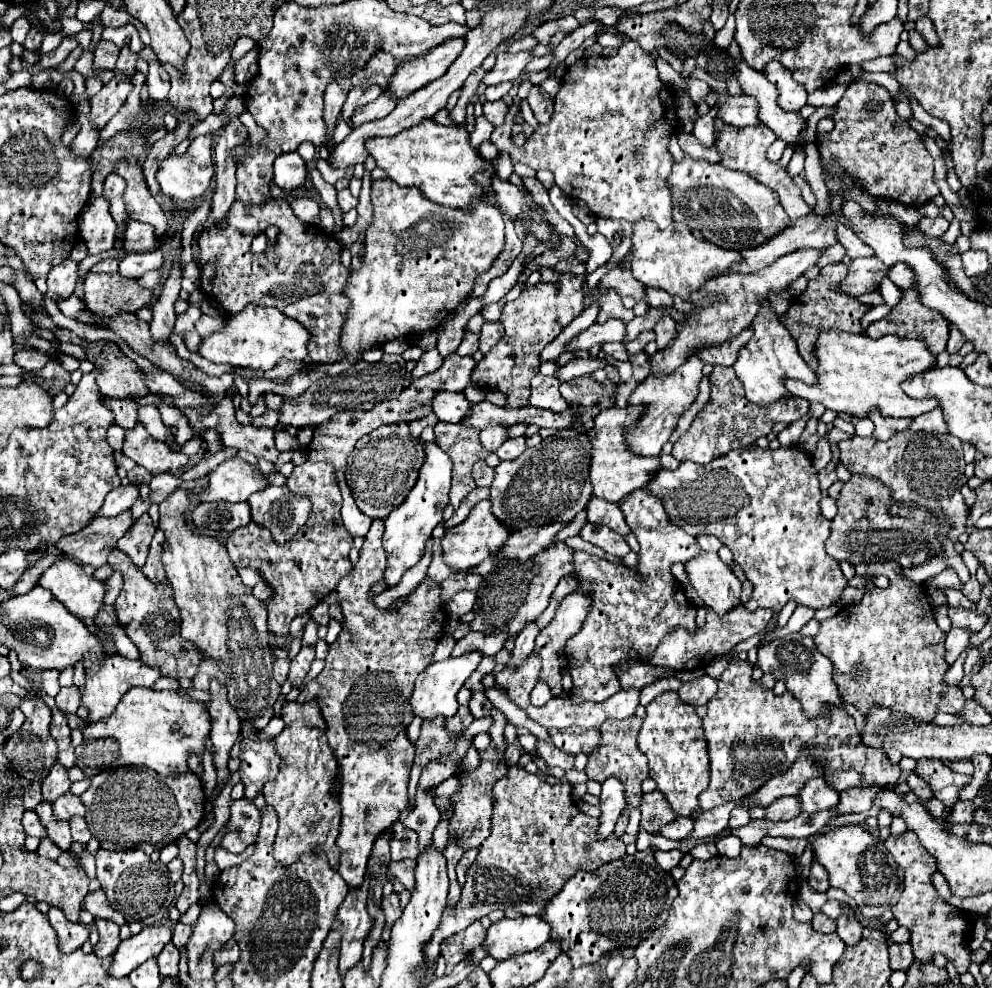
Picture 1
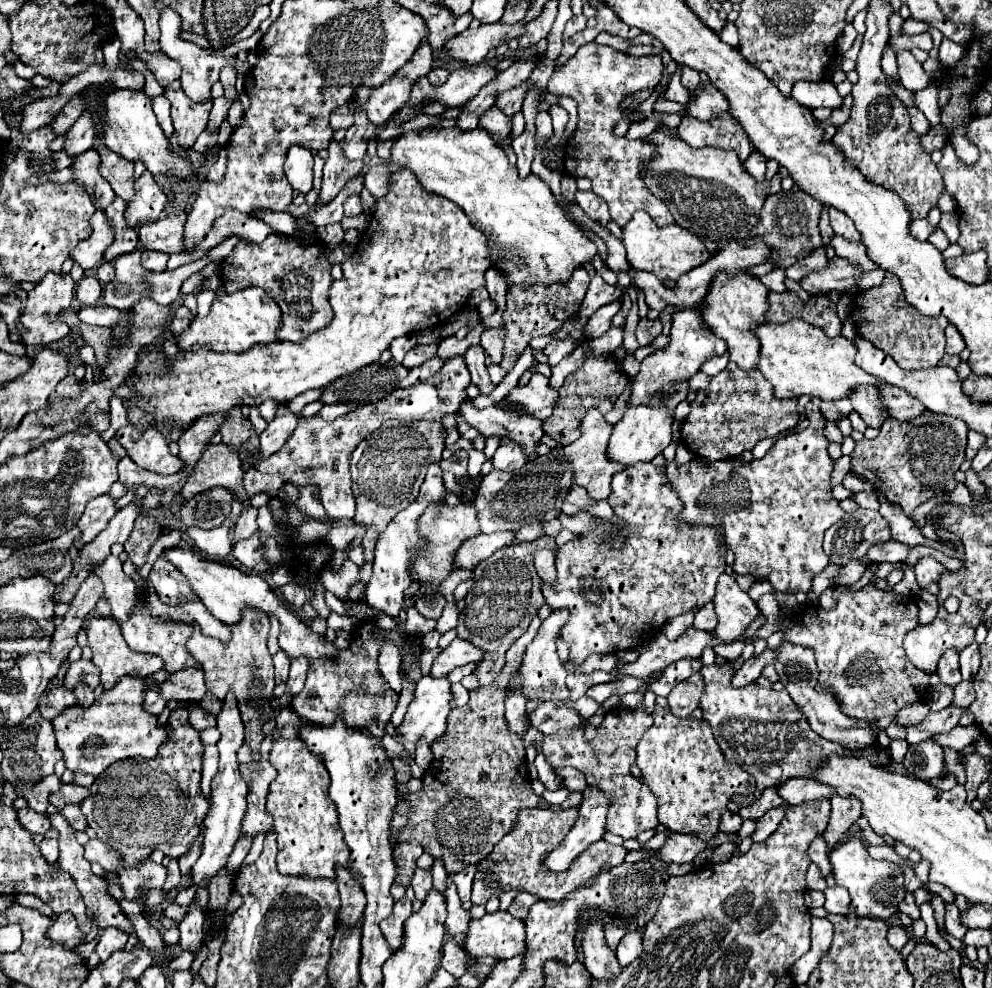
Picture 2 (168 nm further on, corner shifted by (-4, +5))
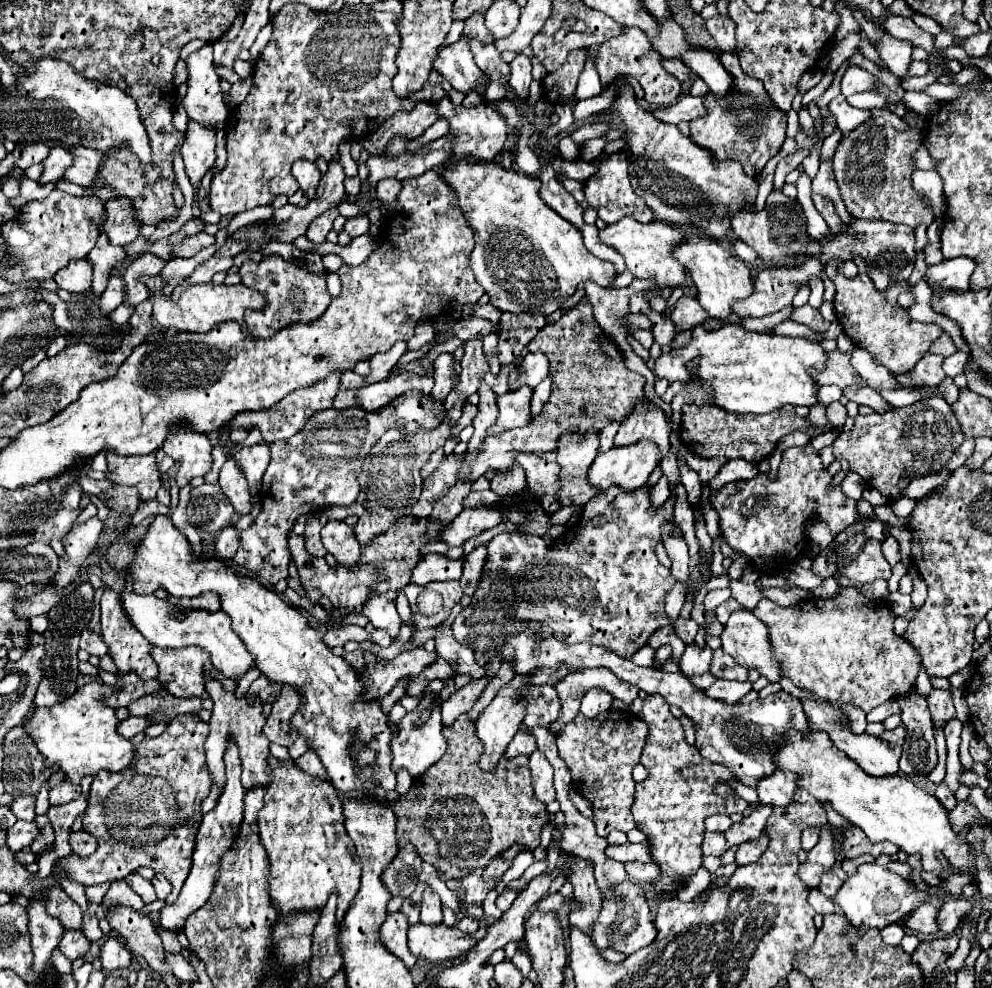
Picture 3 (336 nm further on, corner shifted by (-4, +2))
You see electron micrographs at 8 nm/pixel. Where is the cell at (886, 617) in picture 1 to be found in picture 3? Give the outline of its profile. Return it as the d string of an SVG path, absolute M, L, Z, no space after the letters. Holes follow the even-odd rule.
M840 587L838 593L828 601L810 597L792 607L778 607L774 601L762 599L752 613L768 625L772 655L776 655L782 675L788 677L796 687L810 691L820 699L840 705L854 705L864 713L870 713L880 703L906 695L916 683L920 657L912 645L894 633L896 615L892 613L890 605L866 597L858 587Z

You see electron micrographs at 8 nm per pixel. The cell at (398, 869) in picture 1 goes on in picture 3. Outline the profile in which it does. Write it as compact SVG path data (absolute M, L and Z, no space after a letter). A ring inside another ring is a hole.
M426 887L424 895L422 895L422 907L420 907L420 921L434 925L442 921L442 909L440 909L440 897Z

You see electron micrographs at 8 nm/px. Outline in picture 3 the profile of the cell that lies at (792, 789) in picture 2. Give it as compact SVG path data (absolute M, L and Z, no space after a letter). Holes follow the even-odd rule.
M774 771L770 777L760 779L758 783L758 801L778 807L792 803L792 795L798 789L798 775L788 771Z

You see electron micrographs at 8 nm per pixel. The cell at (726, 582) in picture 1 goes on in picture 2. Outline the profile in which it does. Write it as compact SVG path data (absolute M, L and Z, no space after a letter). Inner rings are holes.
M722 574L718 580L718 590L714 596L714 606L718 614L716 638L722 644L732 644L740 640L748 640L746 630L760 614L756 602L740 590L736 580L728 574Z

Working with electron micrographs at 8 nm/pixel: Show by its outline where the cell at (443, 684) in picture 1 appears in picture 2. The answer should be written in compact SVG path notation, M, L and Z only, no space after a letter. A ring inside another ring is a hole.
M424 676L416 684L414 698L402 724L396 726L396 734L412 742L418 742L420 738L426 738L428 744L436 742L436 738L446 732L450 700L452 694L448 680L434 680L432 676Z

